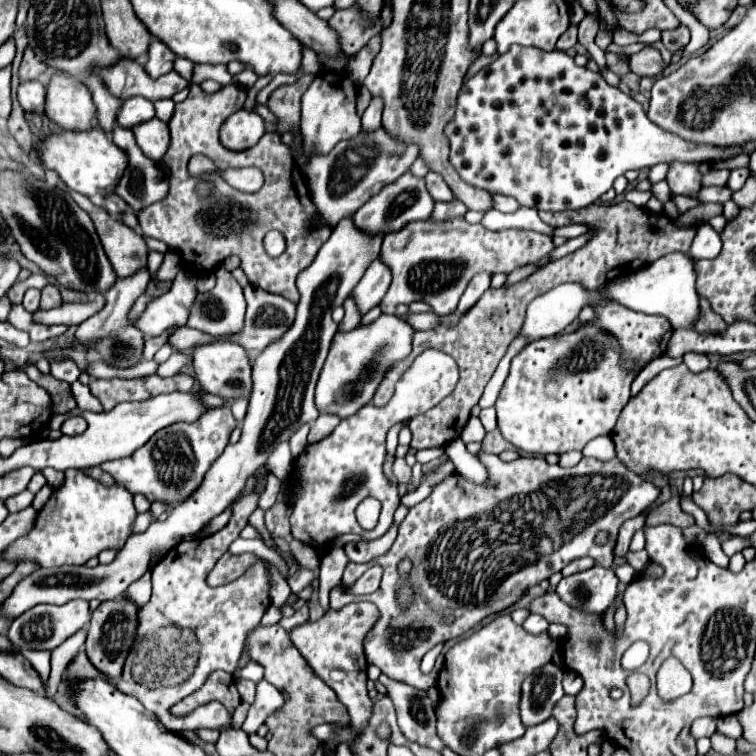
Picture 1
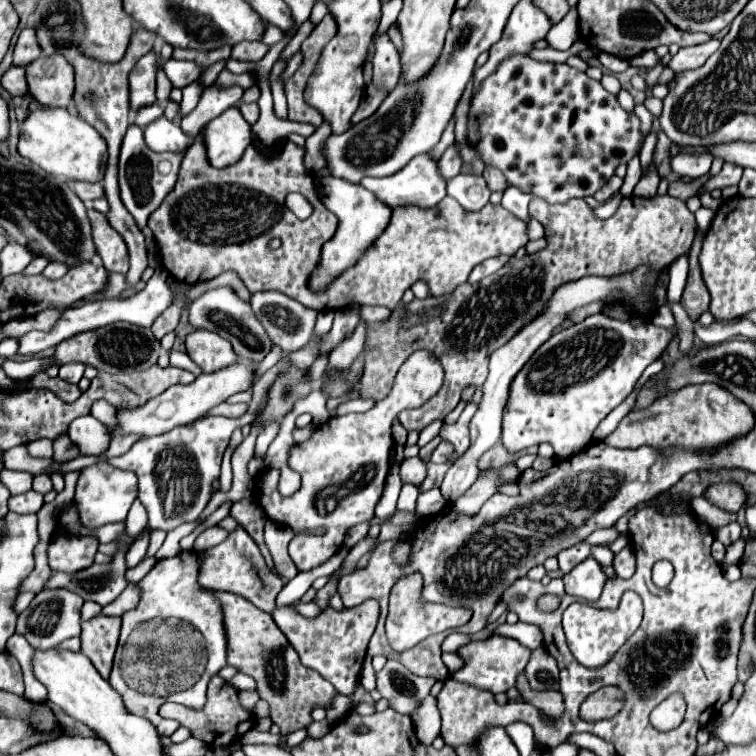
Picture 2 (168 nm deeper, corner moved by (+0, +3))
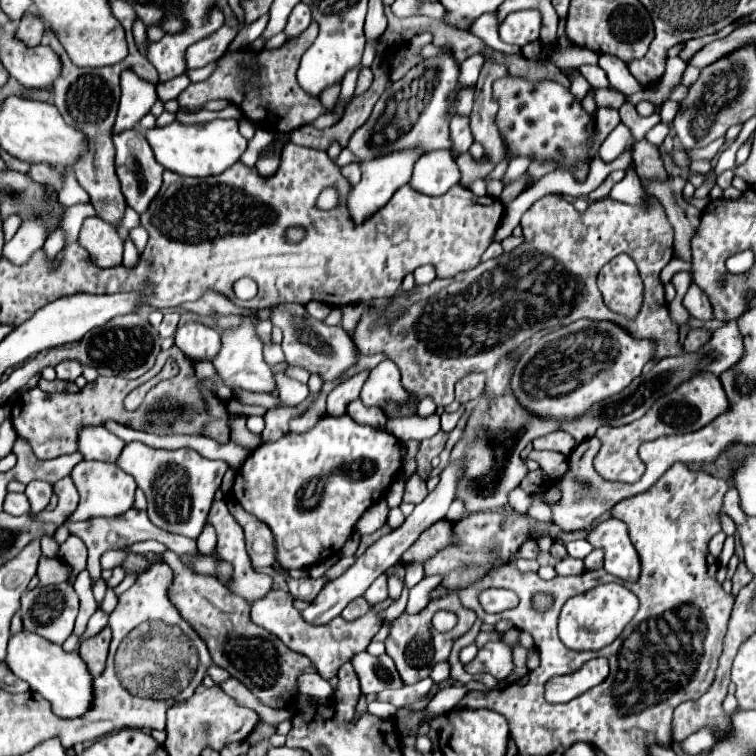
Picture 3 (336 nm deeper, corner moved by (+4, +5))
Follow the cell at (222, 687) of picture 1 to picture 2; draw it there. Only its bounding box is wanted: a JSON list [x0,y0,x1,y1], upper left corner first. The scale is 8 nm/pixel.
[160,675,256,747]

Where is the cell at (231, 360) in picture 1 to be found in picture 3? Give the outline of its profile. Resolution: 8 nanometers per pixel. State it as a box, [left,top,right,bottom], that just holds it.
[174,323,220,361]

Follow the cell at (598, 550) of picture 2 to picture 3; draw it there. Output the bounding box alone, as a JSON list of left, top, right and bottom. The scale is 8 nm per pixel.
[566,539,592,559]

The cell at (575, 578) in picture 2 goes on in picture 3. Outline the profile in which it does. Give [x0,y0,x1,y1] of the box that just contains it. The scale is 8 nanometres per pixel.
[556,557,586,577]

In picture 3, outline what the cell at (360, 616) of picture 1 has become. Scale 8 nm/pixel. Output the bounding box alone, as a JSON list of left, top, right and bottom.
[250,589,380,679]

